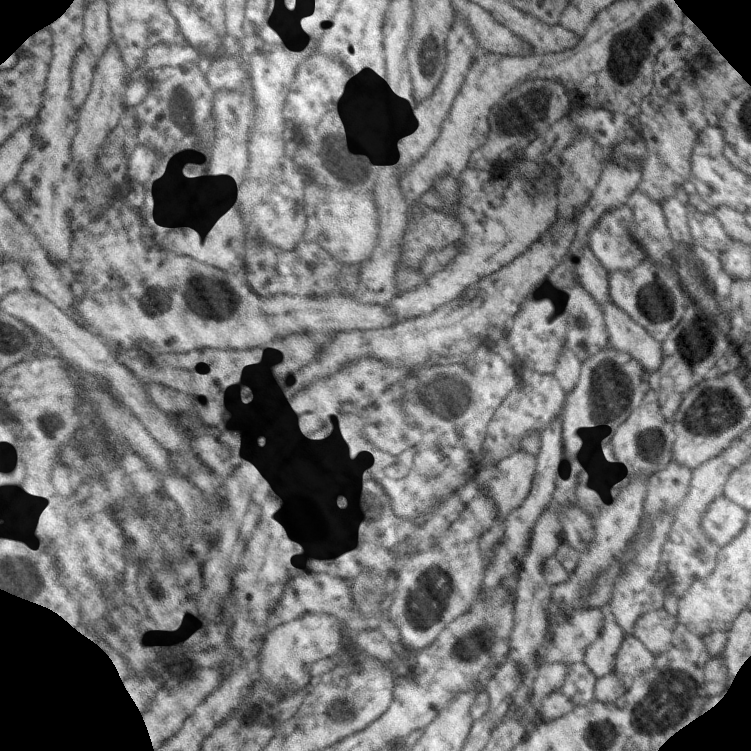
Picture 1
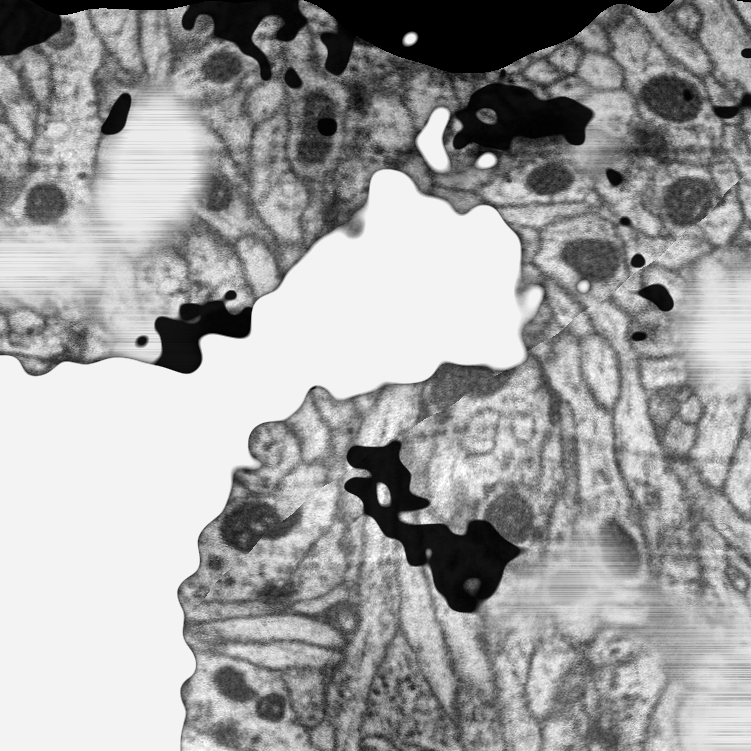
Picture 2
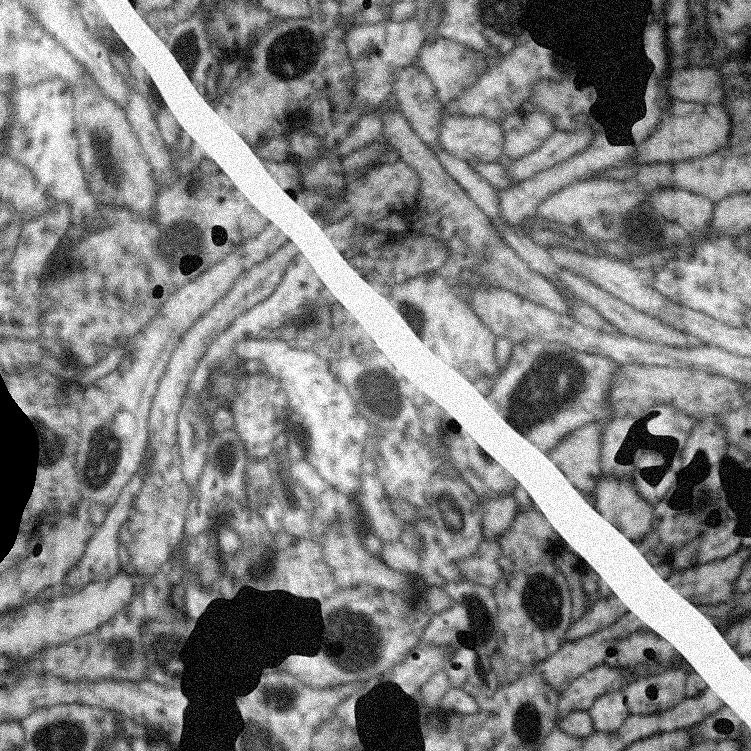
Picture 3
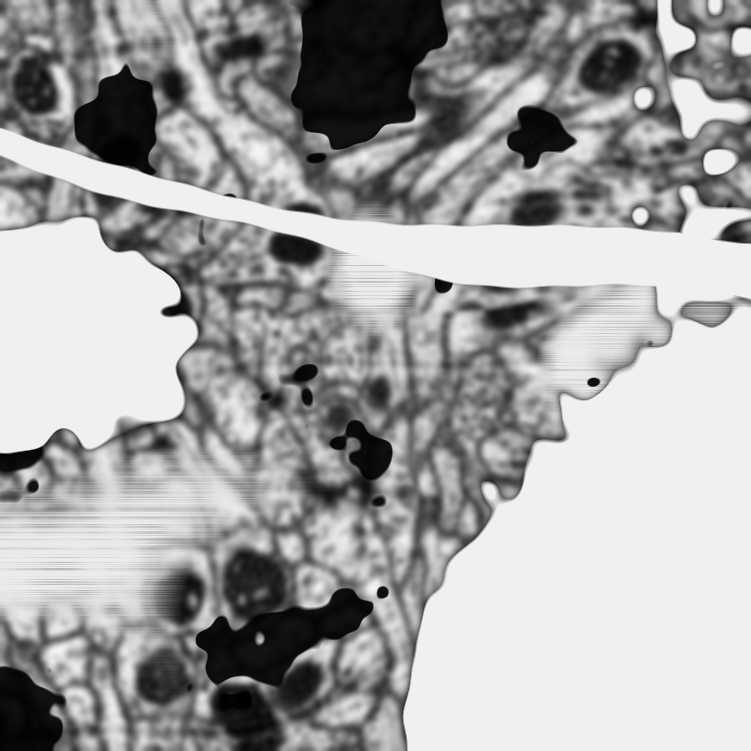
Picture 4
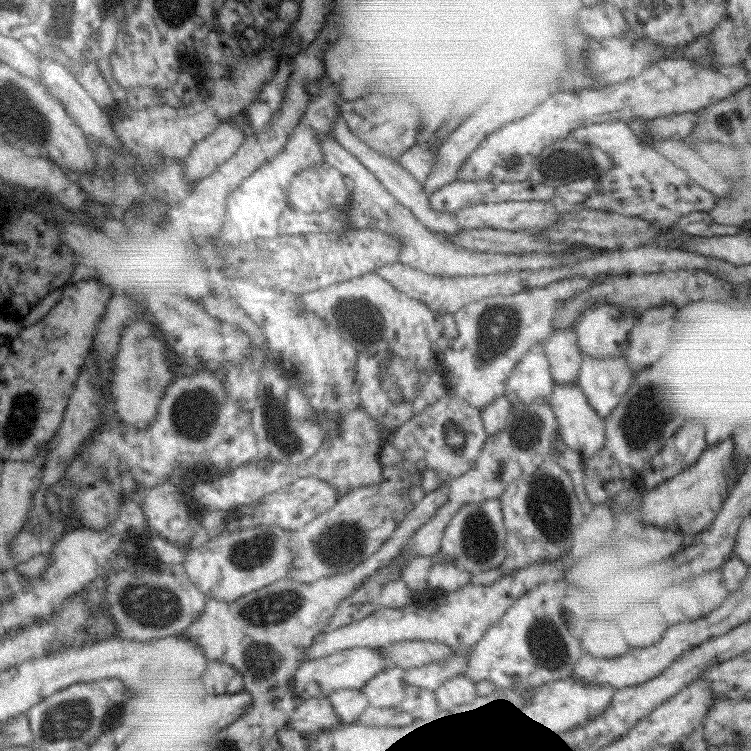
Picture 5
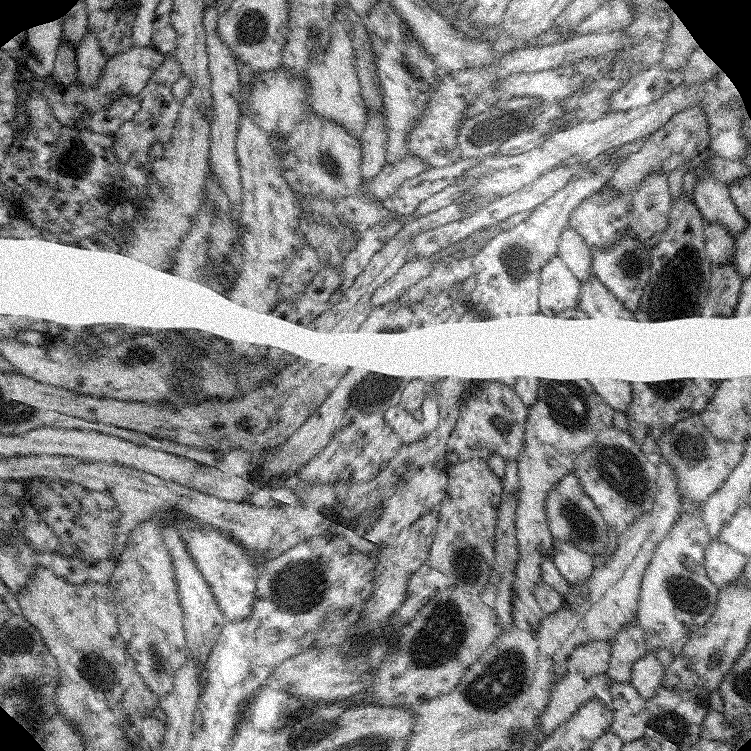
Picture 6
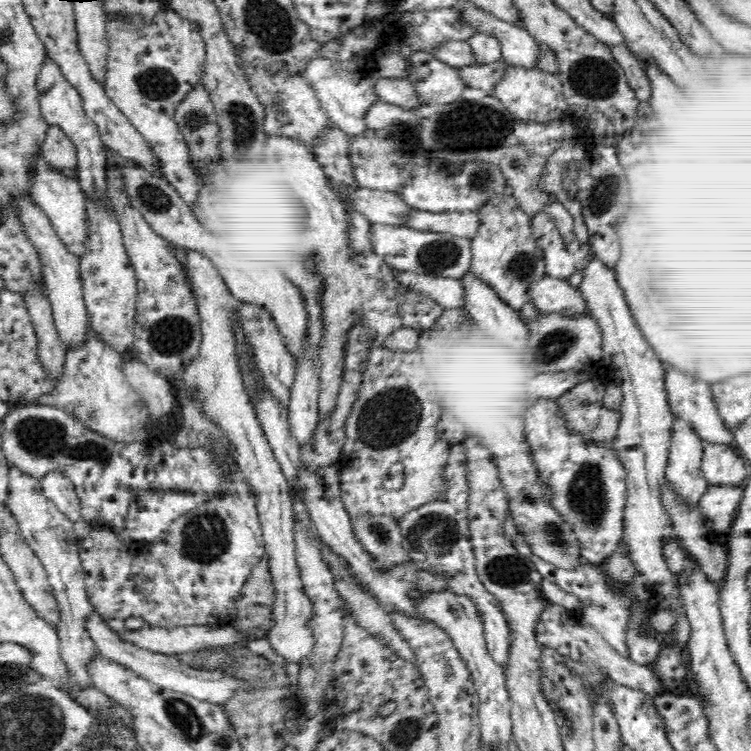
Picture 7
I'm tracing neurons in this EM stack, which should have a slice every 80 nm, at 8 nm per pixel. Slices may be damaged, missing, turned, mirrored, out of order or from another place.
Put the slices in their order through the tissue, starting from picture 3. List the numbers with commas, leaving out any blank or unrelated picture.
3, 5, 6, 4, 1, 2, 7

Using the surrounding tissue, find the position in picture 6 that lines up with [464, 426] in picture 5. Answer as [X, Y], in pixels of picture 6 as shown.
[507, 413]

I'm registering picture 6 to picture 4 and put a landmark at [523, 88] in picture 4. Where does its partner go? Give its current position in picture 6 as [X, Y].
[74, 450]

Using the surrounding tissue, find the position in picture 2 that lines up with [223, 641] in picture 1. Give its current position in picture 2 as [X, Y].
[500, 741]

